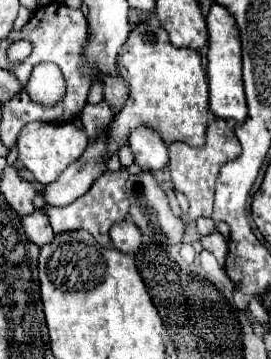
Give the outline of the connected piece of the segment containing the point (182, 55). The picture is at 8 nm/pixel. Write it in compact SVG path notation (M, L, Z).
M141 22L131 30L123 46L119 72L129 86L129 98L108 127L109 142L105 162L123 146L127 146L131 132L139 126L159 132L167 144L185 142L189 146L203 146L209 88L197 50L177 48L169 42L169 36L161 26L153 28L151 24Z

